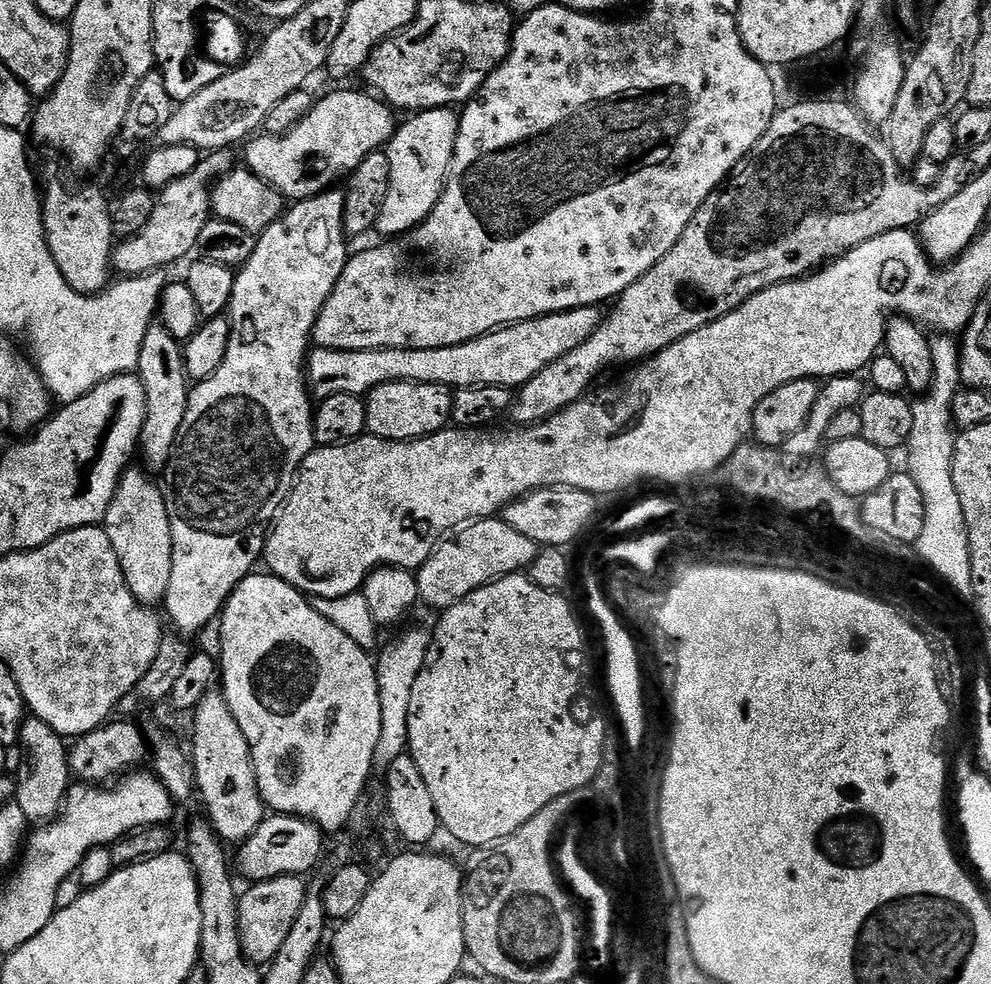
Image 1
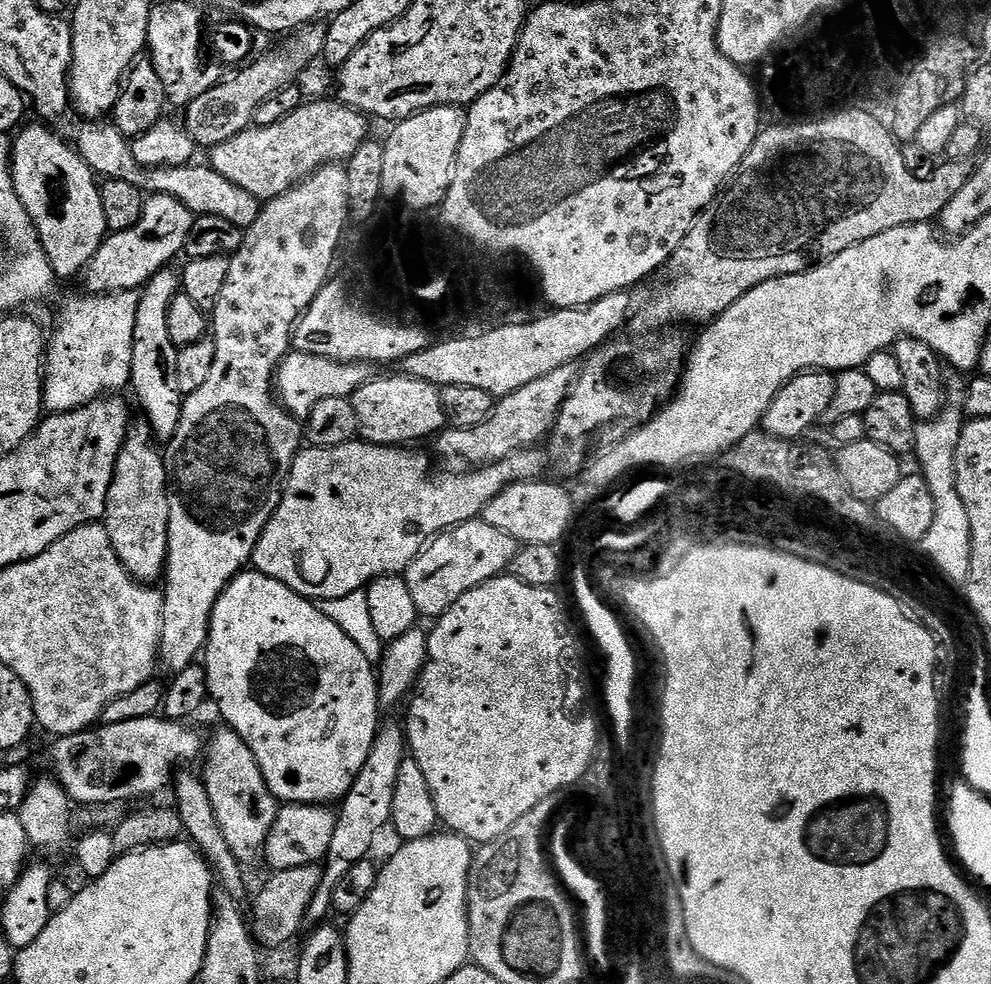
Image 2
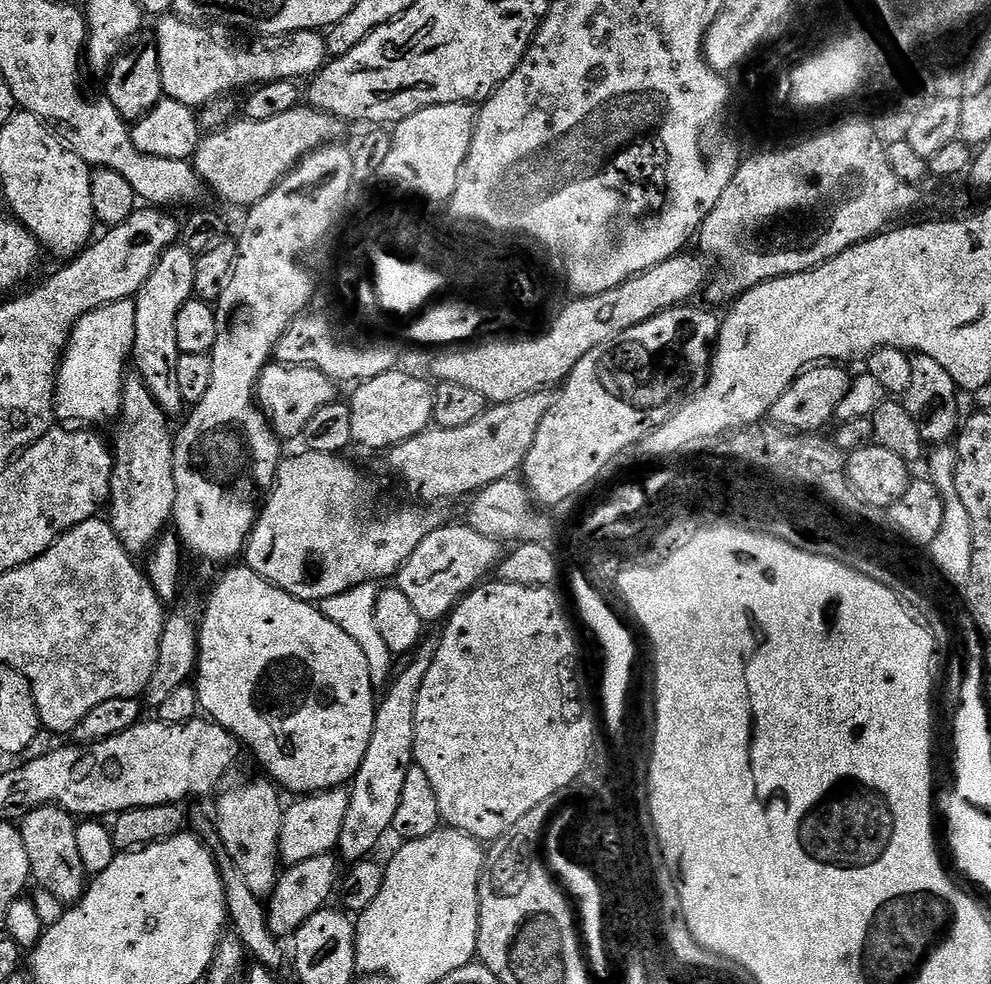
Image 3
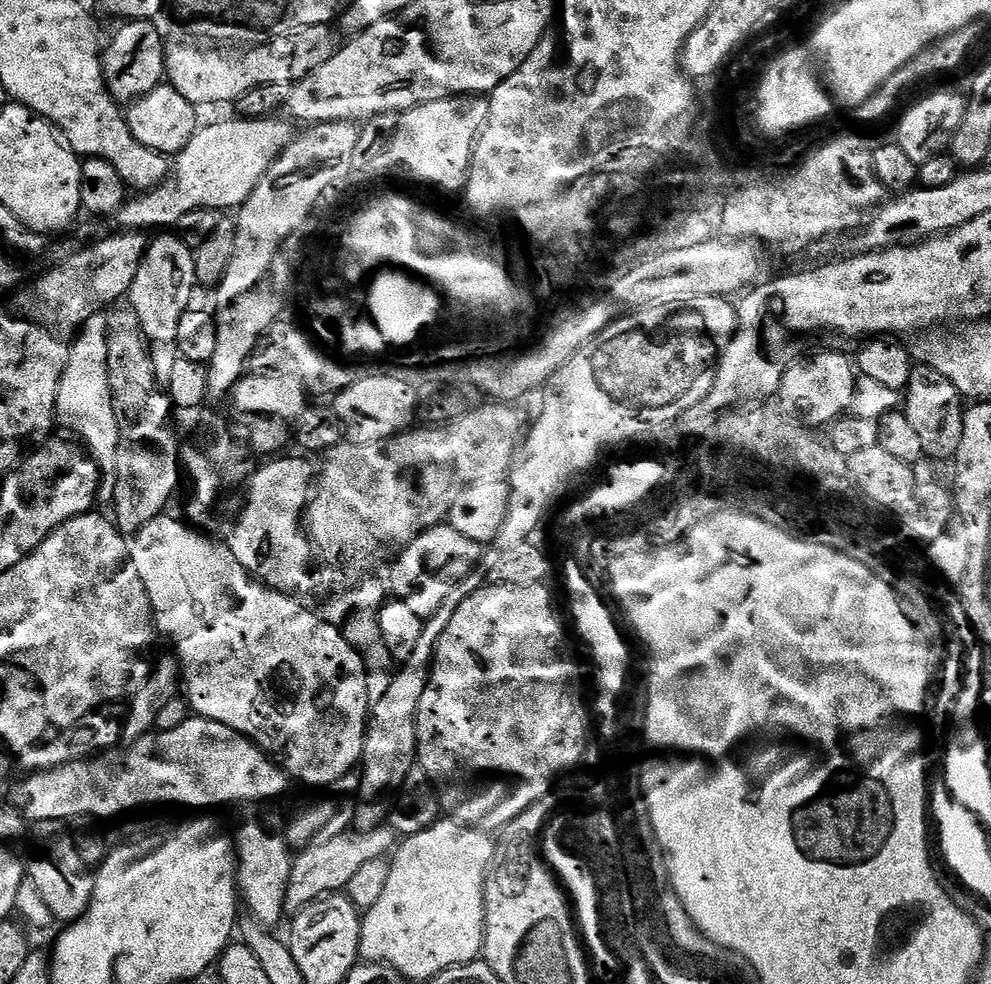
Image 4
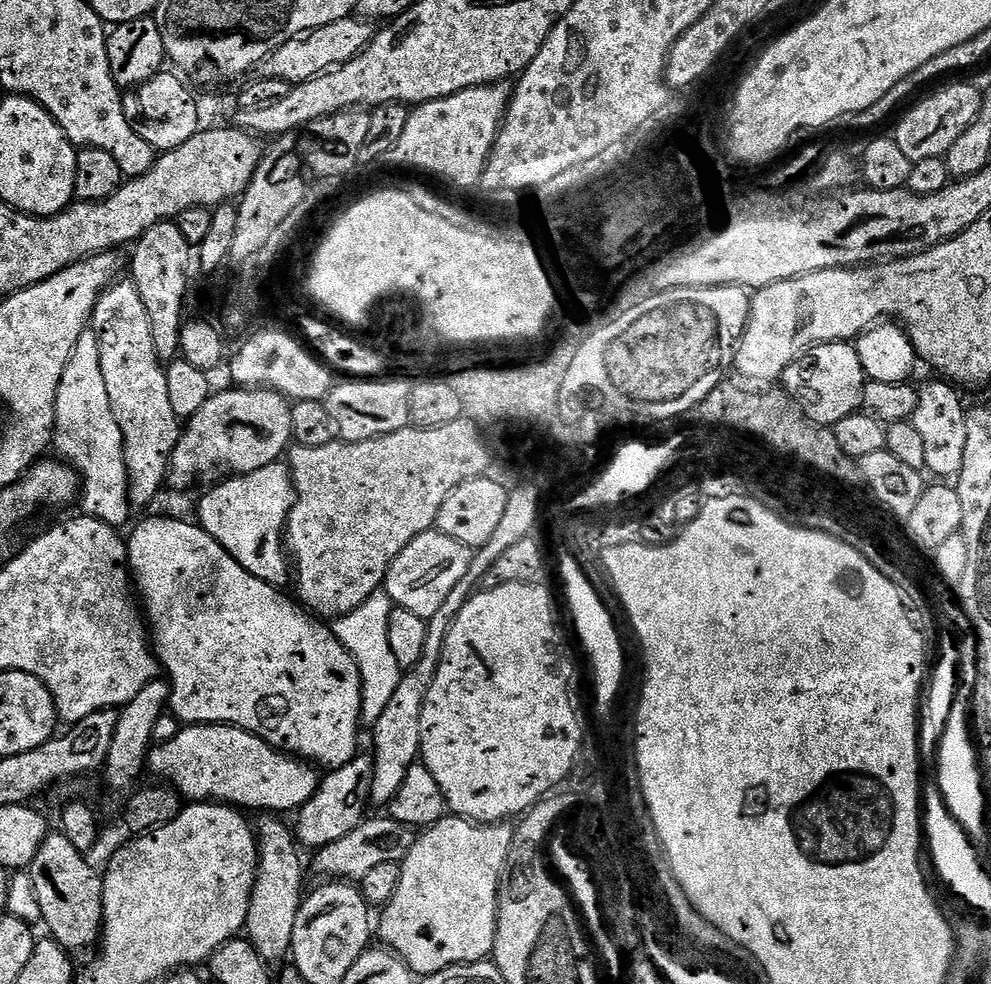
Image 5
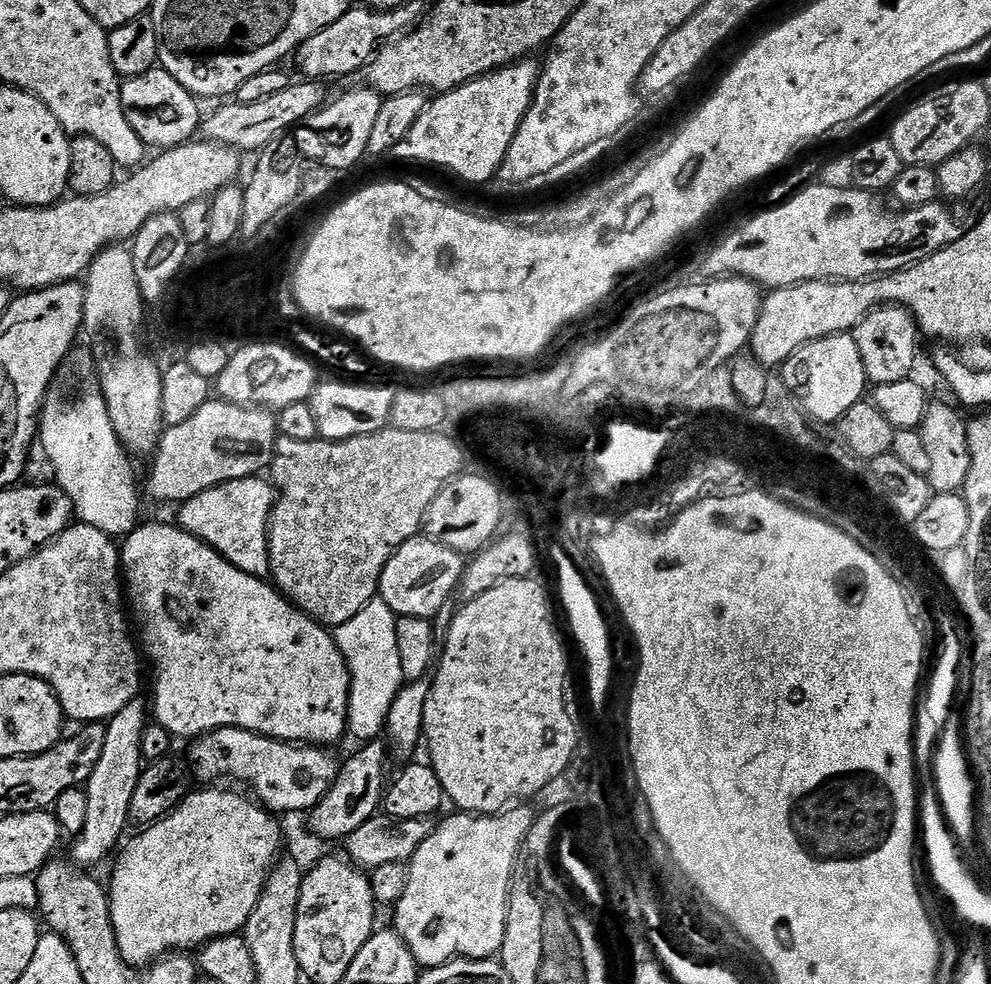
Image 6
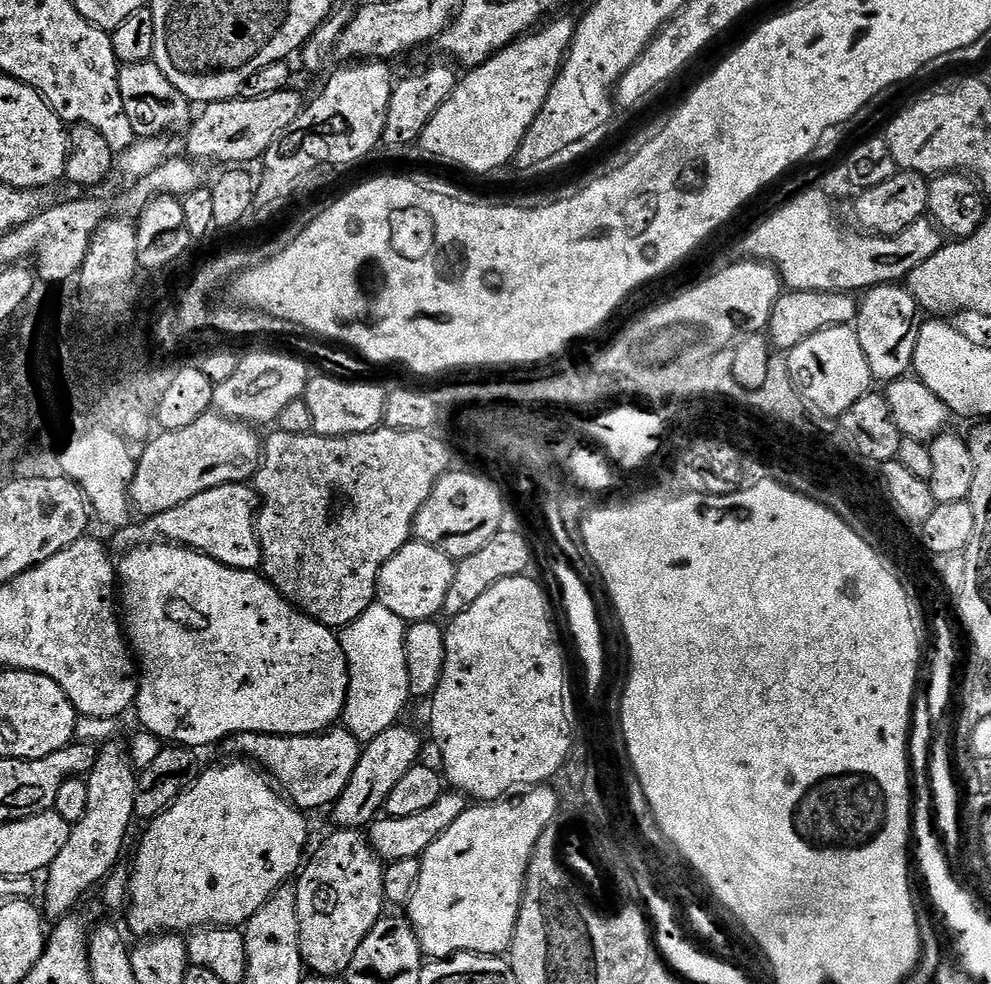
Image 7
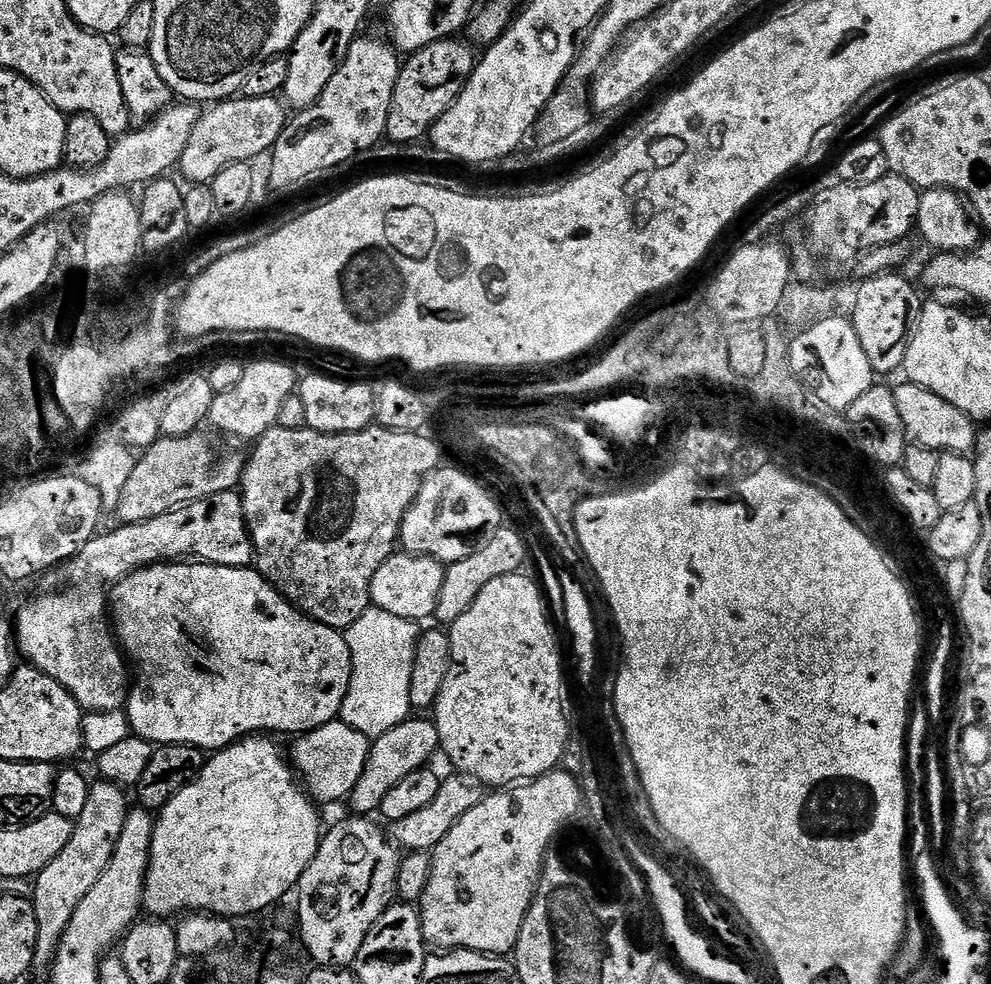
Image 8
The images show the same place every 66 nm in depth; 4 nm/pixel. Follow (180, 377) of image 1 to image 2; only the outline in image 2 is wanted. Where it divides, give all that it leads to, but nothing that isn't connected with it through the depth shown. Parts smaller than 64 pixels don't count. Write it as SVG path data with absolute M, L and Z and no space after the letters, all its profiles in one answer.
M171 267L163 268L154 278L150 278L142 289L140 312L136 315L136 329L134 330L134 350L132 351L132 379L131 391L136 391L136 400L144 407L146 423L152 429L153 437L157 441L167 442L178 430L180 415L184 409L184 397L178 390L178 349L176 343L170 338L170 302L178 295L182 288L179 275L172 273Z

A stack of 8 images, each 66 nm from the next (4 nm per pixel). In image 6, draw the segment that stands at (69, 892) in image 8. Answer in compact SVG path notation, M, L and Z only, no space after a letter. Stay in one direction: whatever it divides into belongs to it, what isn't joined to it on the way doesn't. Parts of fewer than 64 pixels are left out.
M143 698L131 700L107 721L102 758L98 758L98 766L94 766L94 774L90 774L86 785L86 826L82 826L80 835L71 841L72 860L77 865L96 864L117 851L121 843L120 835L123 834L124 827L129 827L130 824L130 798L134 798L134 790L138 787L138 778L145 763L142 754L142 730L146 730L149 722L150 704Z

